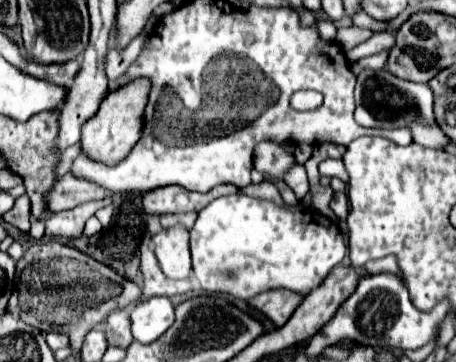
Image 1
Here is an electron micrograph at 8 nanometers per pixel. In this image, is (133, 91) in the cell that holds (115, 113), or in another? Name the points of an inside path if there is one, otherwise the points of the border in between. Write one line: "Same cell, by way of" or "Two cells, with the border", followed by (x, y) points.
Same cell, by way of (122, 103)

